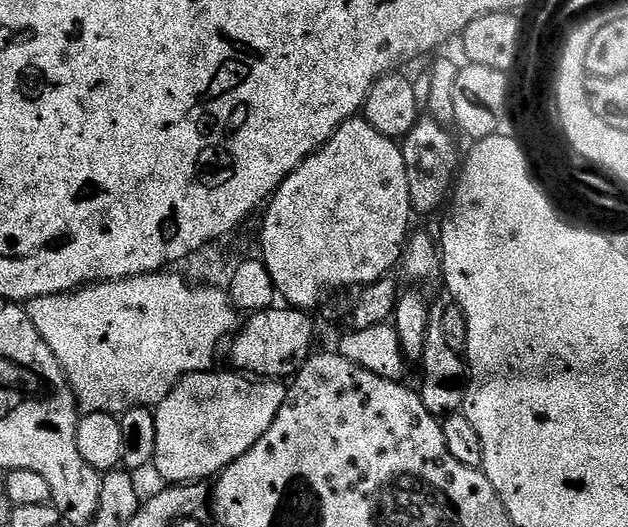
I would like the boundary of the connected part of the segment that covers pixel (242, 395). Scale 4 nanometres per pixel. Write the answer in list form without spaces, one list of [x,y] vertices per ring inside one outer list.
[[[232,370],[218,371],[185,375],[168,397],[155,407],[156,454],[153,467],[165,483],[197,483],[215,477],[260,440],[286,404],[287,387],[277,379],[251,378]]]

